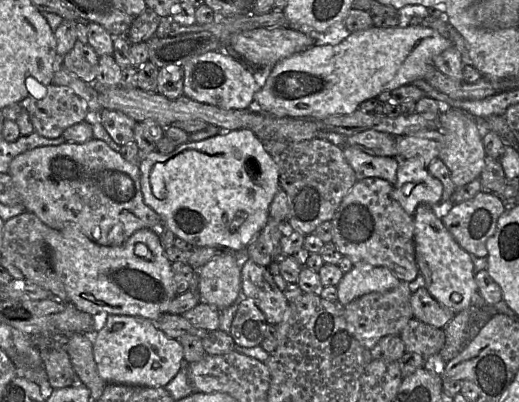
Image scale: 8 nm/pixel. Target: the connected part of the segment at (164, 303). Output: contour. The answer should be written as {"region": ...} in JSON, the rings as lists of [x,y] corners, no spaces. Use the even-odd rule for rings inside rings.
{"region":[[[76,226],[61,230],[51,229],[45,237],[50,263],[62,281],[68,301],[77,309],[91,316],[98,313],[141,317],[152,322],[166,314],[175,298],[172,262],[165,255],[164,247],[154,229],[134,232],[121,246],[102,246],[91,241]]]}

